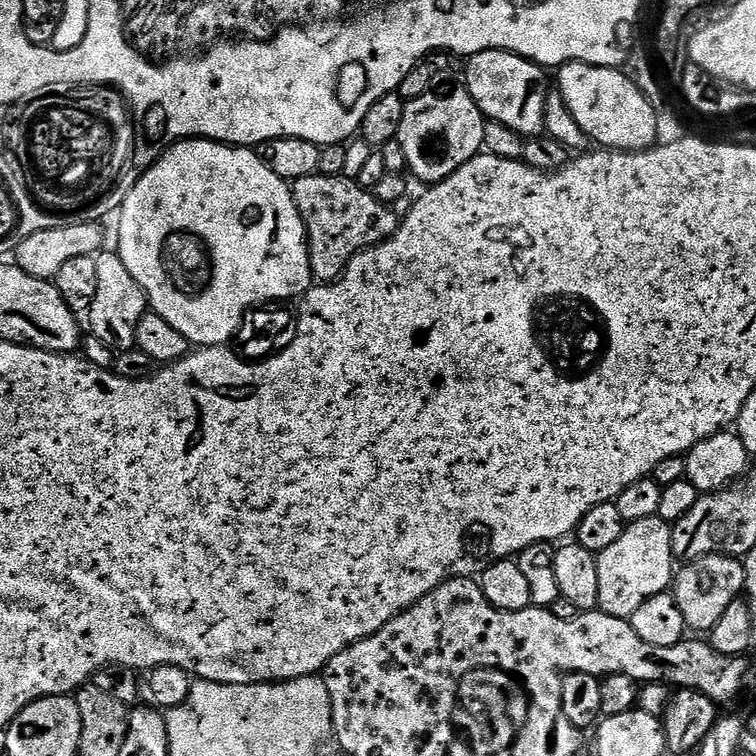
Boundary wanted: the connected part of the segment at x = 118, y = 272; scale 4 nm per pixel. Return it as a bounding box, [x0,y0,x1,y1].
[86,250,149,353]

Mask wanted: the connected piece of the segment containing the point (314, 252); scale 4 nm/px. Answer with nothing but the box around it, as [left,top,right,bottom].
[291,176,398,282]

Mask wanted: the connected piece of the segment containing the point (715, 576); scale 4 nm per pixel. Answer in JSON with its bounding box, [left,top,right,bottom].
[674,556,745,634]

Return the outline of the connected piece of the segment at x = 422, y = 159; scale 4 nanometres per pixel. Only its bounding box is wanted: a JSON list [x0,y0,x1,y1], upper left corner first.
[395,86,485,186]

